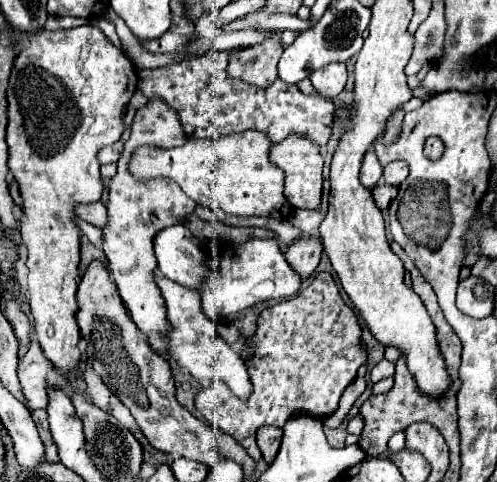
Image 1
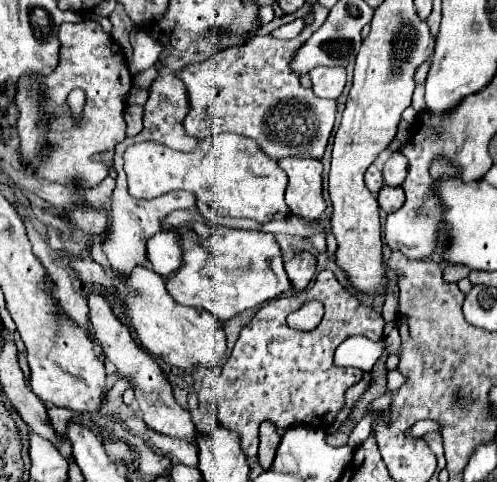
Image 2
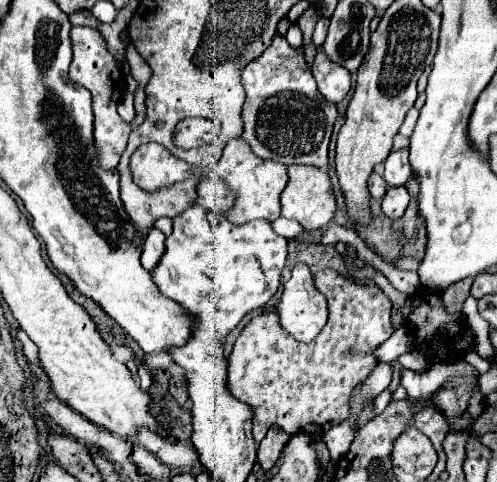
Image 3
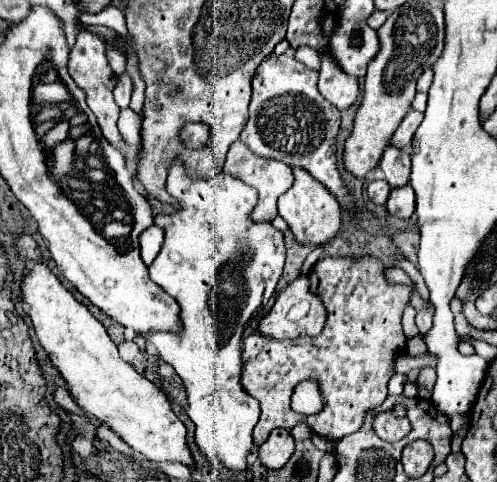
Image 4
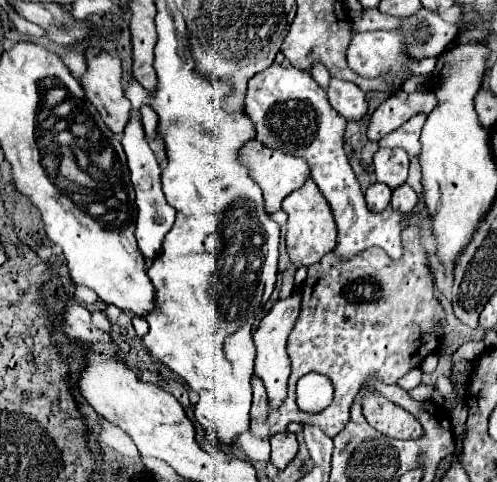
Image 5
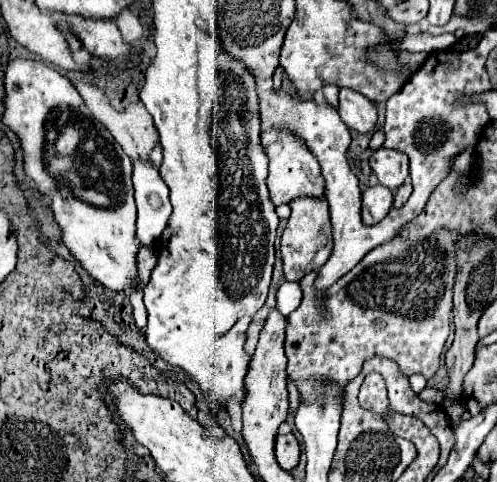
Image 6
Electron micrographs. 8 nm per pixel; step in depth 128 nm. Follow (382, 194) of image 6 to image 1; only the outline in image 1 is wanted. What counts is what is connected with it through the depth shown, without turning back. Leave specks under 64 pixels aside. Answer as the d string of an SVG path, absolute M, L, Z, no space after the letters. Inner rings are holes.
M374 150L366 152L364 160L362 160L362 170L360 170L360 180L366 188L374 188L382 178L382 164L378 162Z

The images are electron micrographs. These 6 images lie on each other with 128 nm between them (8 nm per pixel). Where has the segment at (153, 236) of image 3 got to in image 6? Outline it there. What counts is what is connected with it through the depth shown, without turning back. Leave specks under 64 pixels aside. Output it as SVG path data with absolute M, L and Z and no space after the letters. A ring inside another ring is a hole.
M138 160L134 164L132 180L138 204L136 236L140 238L140 244L150 246L160 238L172 214L172 204L168 200L168 186L160 178L160 172L146 160Z

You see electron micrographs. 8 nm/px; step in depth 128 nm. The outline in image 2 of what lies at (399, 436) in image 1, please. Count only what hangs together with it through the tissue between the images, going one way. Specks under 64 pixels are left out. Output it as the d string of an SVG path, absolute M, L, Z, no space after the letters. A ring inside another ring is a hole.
M421 420L415 423L408 431L407 434L414 437L420 438L427 432L438 431L440 428L439 424L432 420Z

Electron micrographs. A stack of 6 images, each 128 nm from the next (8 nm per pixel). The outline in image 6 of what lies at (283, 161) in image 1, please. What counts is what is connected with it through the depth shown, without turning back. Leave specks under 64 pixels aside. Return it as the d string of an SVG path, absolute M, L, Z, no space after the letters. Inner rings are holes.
M296 198L290 202L292 214L282 234L282 260L284 260L284 278L288 282L300 282L308 272L318 270L332 252L332 228L328 202L324 198Z

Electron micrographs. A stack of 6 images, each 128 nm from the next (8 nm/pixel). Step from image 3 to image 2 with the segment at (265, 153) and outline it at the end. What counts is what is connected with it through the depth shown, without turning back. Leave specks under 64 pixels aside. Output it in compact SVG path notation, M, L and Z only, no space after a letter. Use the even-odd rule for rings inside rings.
M314 4L314 22L294 40L256 36L240 48L228 48L202 64L184 68L180 78L188 88L192 108L184 119L186 134L202 140L204 136L216 136L220 132L234 132L256 140L260 150L274 160L288 156L320 160L334 126L336 100L316 98L312 88L302 88L288 64L296 48L324 24L326 16L328 10Z

